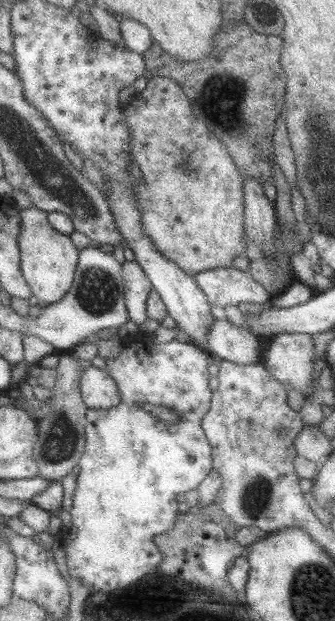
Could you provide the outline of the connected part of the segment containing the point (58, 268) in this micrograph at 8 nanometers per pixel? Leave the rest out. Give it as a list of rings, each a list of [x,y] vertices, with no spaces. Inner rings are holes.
[[[33,206],[19,209],[21,231],[17,235],[19,248],[19,269],[27,282],[31,295],[38,301],[55,303],[69,289],[77,265],[78,249],[73,245],[69,235],[55,231],[49,225],[47,212]]]

